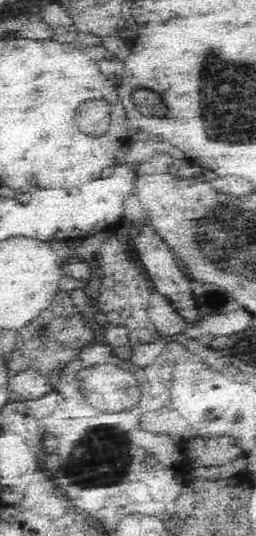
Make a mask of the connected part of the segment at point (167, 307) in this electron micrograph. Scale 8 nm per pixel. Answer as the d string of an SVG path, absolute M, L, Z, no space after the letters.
M155 291L148 299L148 314L153 327L163 339L173 338L183 331L186 324L185 318L175 309L171 300Z

